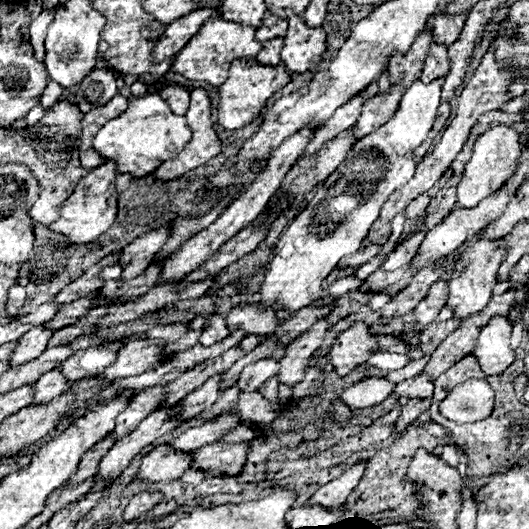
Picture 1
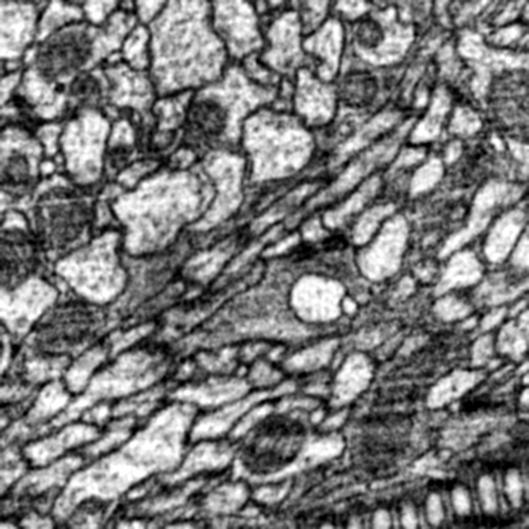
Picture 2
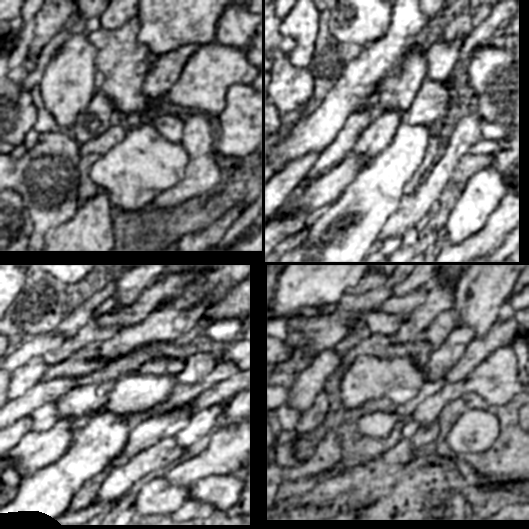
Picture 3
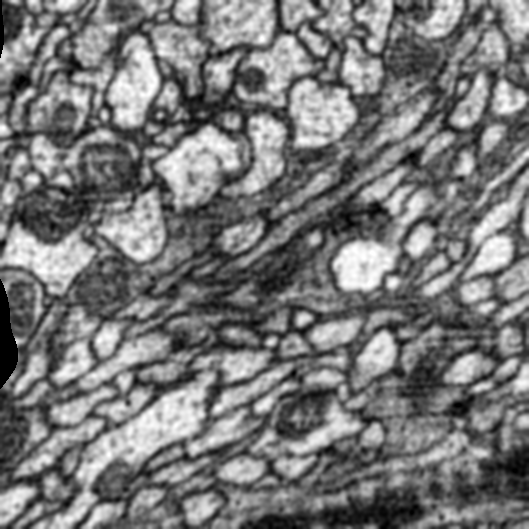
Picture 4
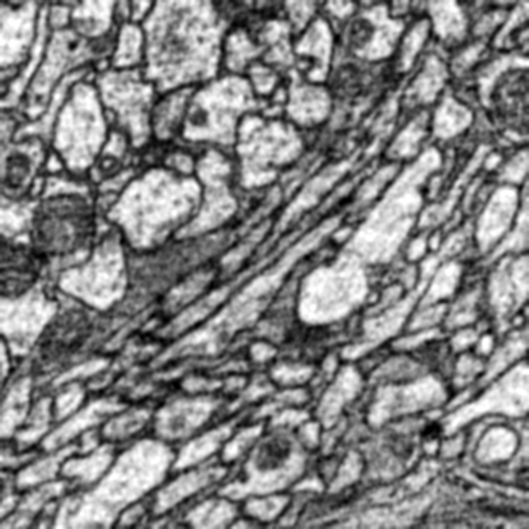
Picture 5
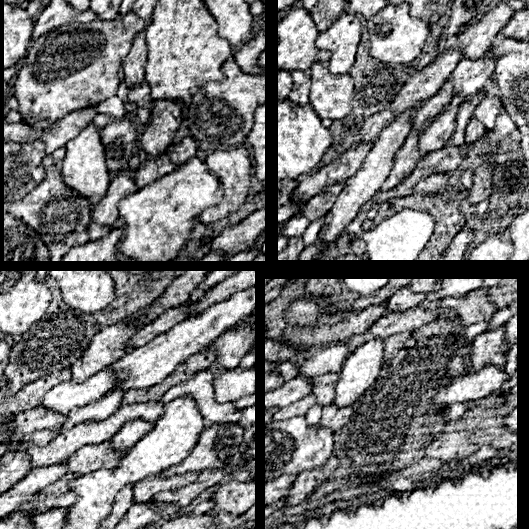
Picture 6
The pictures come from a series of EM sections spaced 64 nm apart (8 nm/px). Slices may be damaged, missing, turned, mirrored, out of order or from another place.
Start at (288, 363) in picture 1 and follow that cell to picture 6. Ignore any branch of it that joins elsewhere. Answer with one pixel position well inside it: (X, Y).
(359, 373)

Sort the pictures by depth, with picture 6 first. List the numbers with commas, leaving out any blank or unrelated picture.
6, 2, 4, 5, 3, 1

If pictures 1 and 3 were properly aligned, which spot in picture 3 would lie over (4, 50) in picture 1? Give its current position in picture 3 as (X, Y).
(0, 80)

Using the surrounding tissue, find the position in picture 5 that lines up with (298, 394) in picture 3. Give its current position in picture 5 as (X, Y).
(316, 418)

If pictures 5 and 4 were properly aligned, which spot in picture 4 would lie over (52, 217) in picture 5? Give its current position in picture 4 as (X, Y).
(97, 163)

